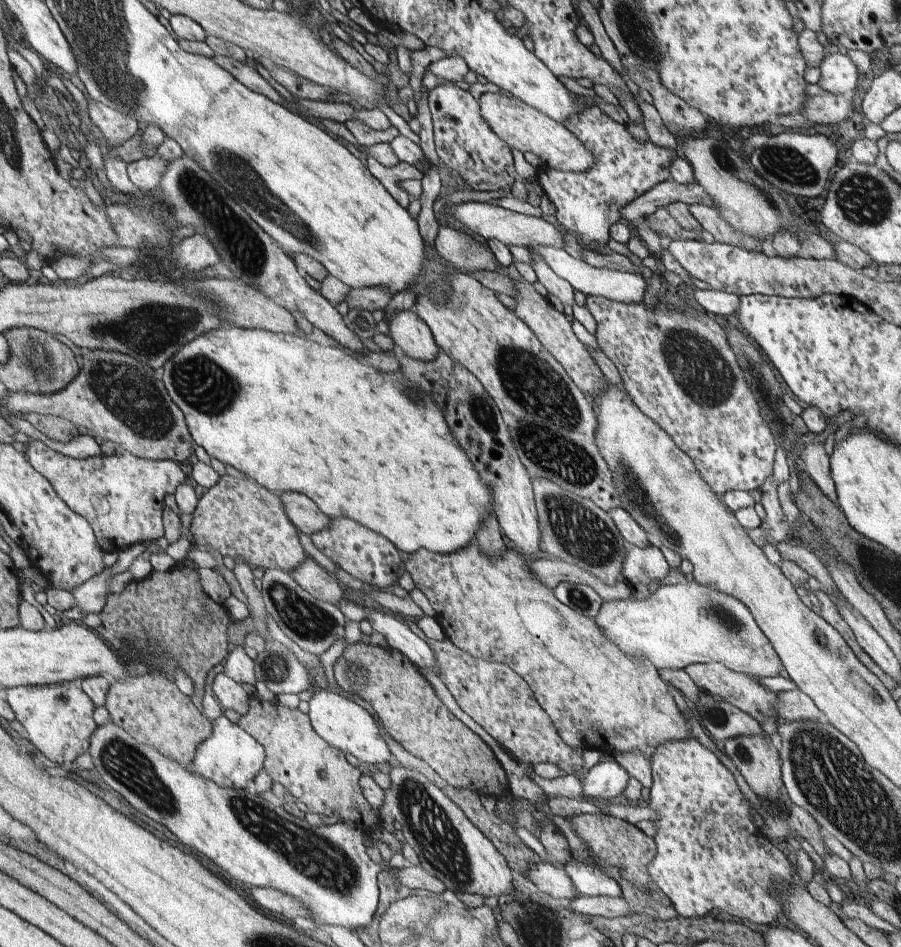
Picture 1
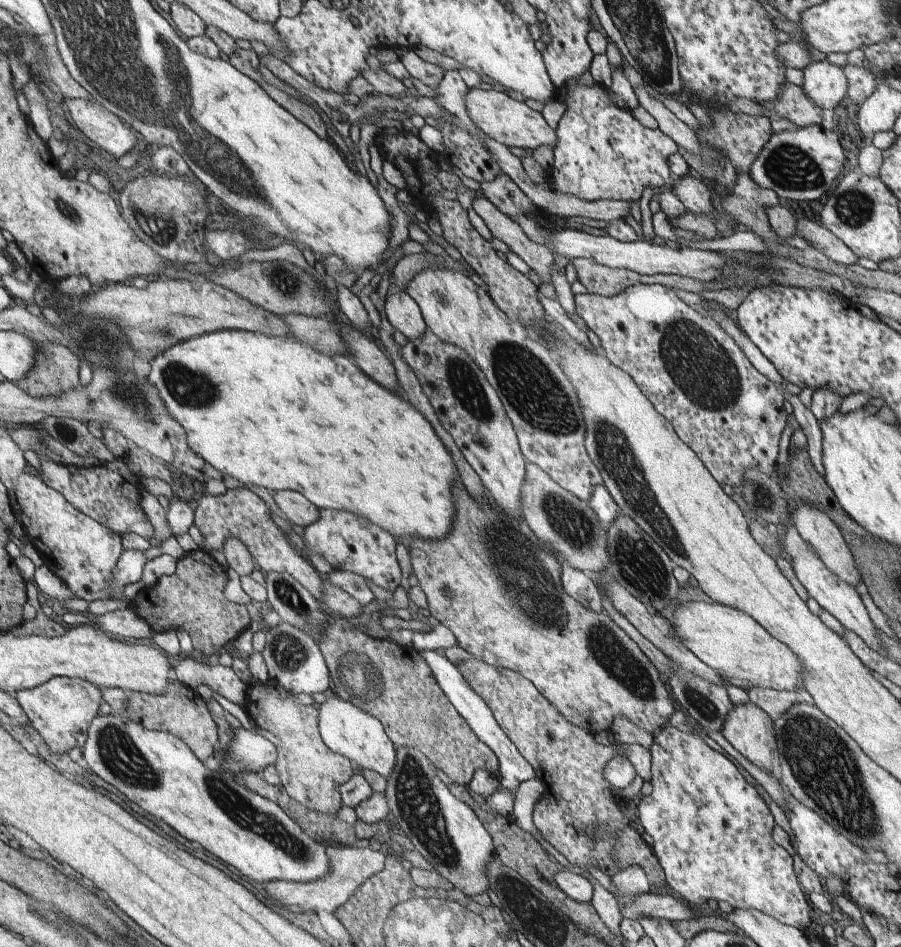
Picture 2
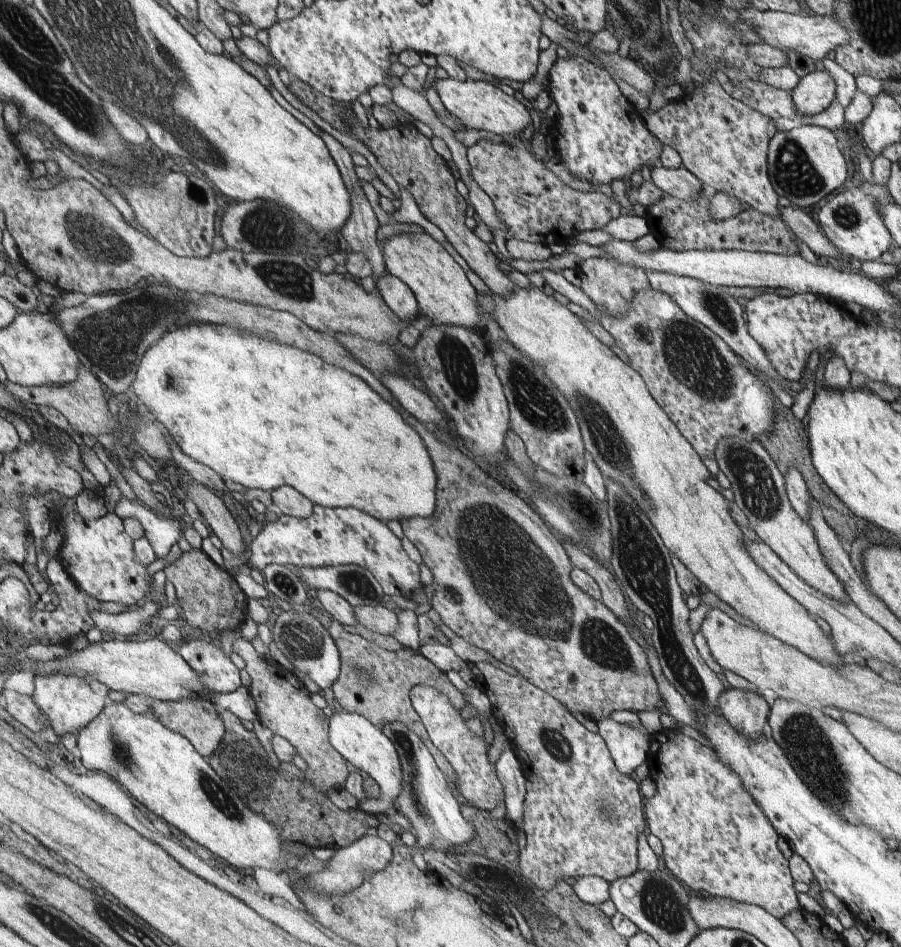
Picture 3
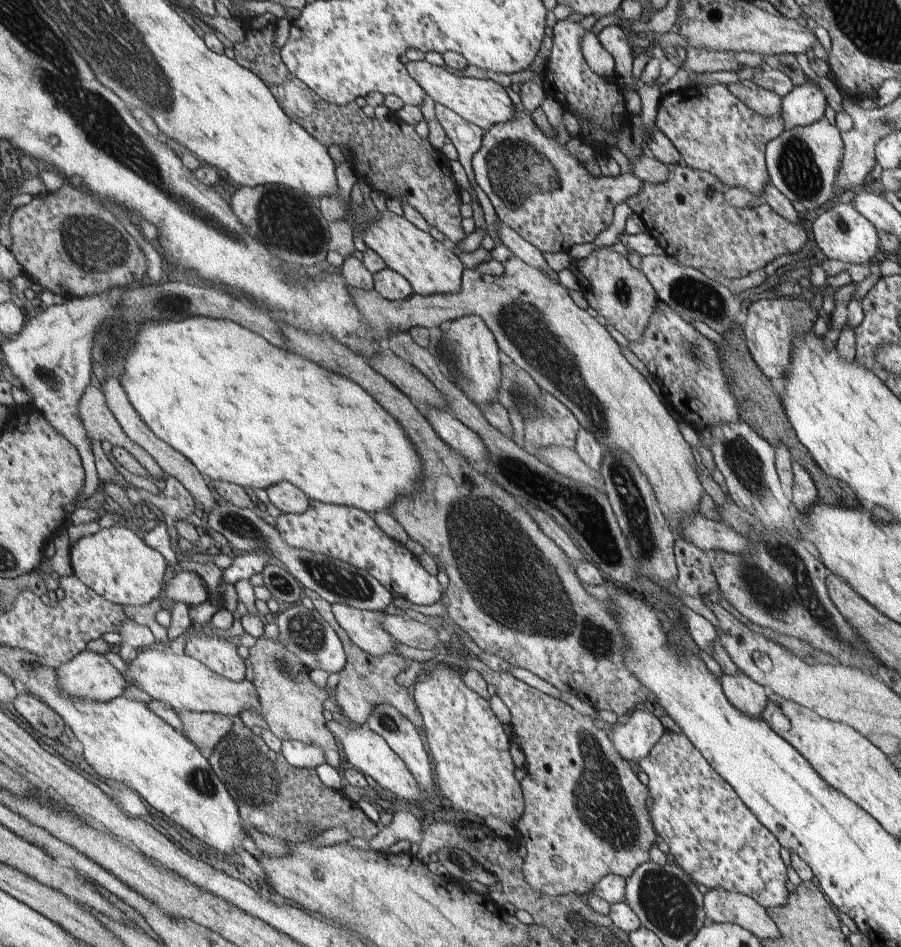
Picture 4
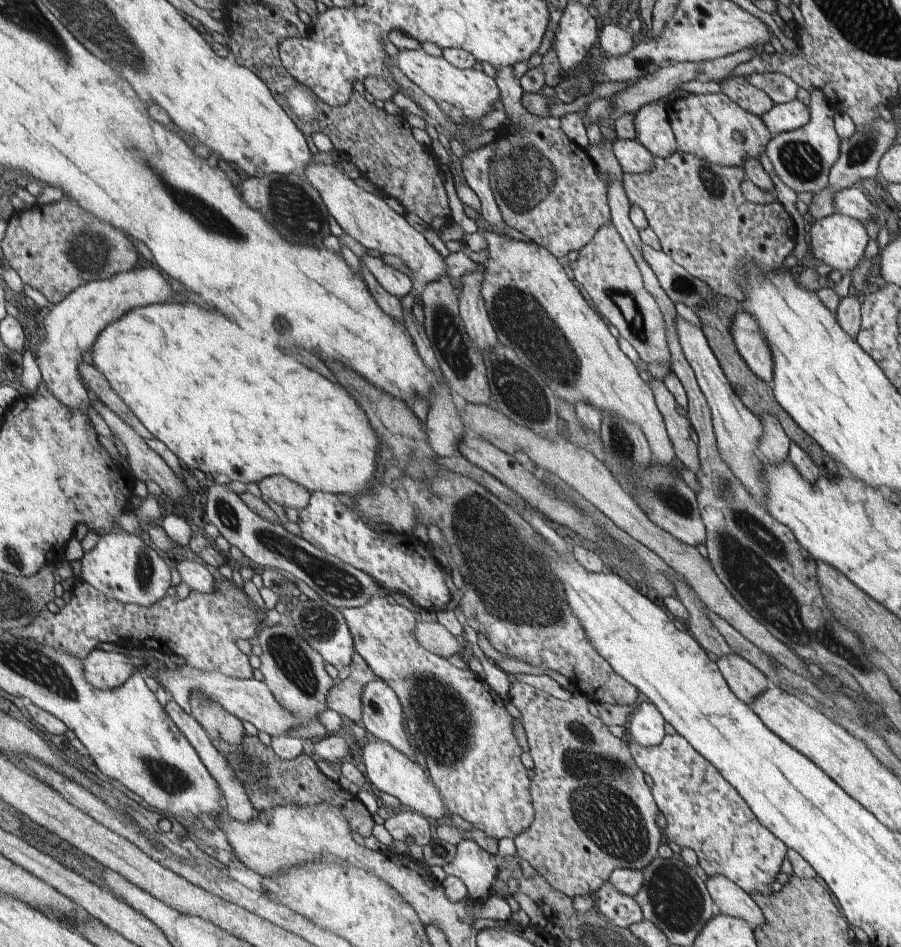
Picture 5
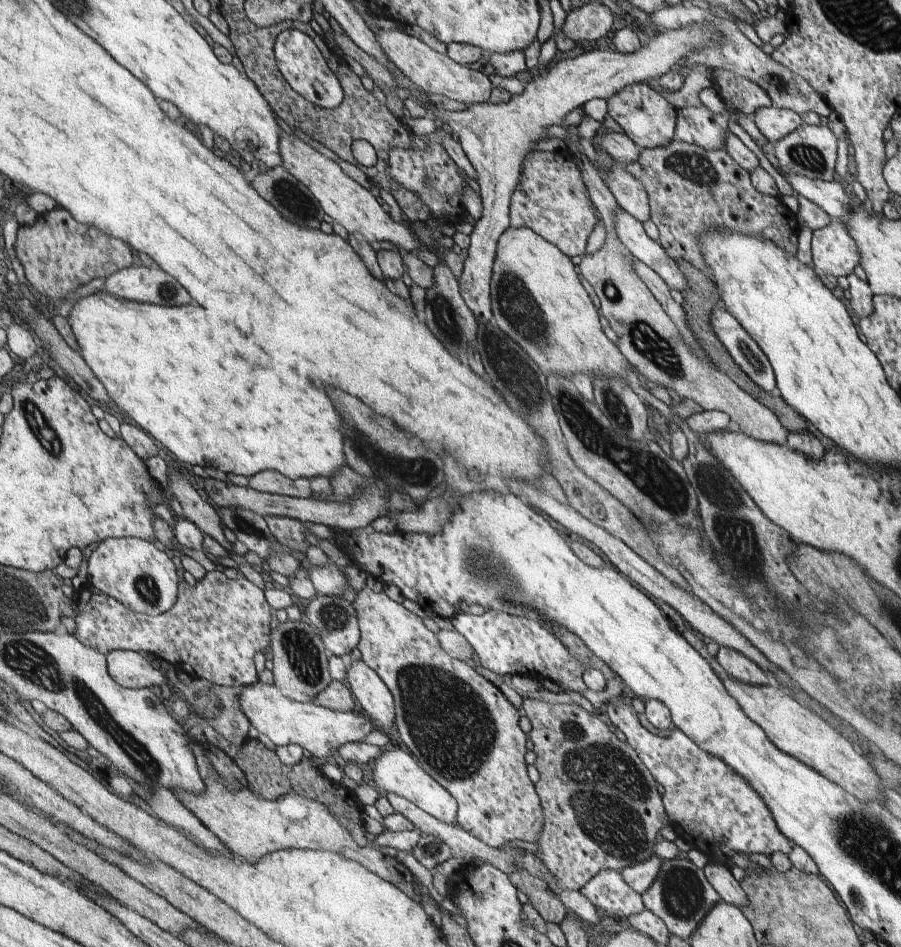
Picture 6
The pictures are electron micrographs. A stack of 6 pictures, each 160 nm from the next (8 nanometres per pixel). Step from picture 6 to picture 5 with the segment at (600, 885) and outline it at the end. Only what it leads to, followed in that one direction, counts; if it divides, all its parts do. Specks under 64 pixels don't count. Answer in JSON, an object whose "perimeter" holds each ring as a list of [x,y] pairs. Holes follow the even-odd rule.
{"perimeter":[[[610,881],[591,895],[595,909],[616,926],[629,928],[643,919],[643,909],[633,896],[621,893]]]}

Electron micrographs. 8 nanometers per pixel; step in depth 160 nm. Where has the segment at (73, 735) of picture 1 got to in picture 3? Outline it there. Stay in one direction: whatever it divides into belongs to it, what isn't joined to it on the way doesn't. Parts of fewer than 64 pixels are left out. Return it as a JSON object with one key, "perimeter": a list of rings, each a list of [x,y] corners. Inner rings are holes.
{"perimeter":[[[52,674],[52,676],[38,676],[34,682],[34,692],[32,700],[40,712],[46,716],[48,727],[56,732],[57,736],[65,734],[77,735],[82,728],[86,728],[92,723],[96,716],[103,712],[108,703],[108,686],[99,680],[94,680],[90,676],[80,678],[76,674]]]}

